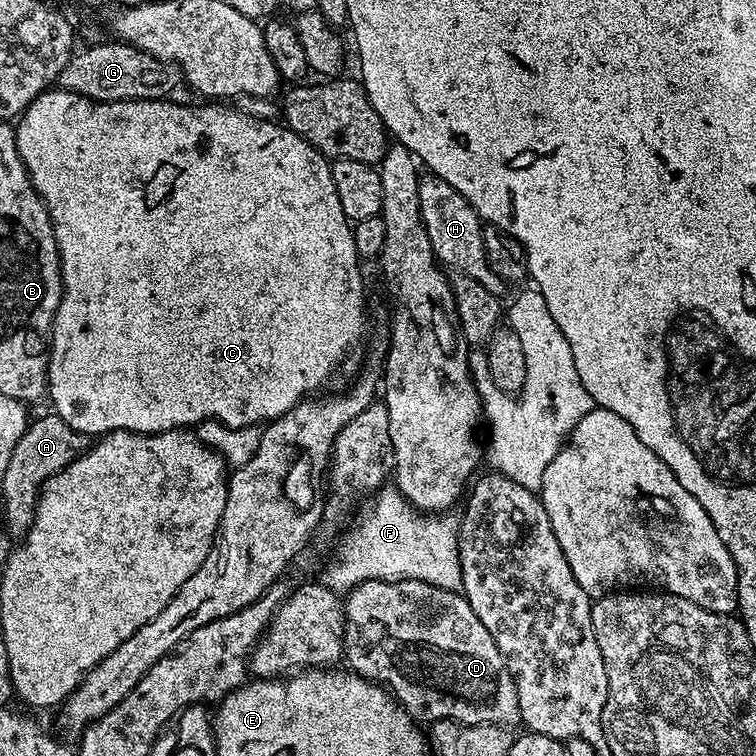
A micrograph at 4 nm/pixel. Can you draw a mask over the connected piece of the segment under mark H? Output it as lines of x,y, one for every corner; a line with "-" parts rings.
431,174
421,175
418,202
420,203
420,217
437,261
449,269
474,278
474,282
482,282
486,290
503,297
506,281
494,272
486,258
484,224
480,215
470,206
470,202
466,202
466,198
462,198
462,194
458,194
458,190
450,186
450,182
442,182
442,178

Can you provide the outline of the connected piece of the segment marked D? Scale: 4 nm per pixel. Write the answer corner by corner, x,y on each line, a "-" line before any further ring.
367,580
349,588
342,600
344,609
344,651
343,659
348,659
348,668
357,672
362,678
383,686
398,703
417,722
434,720
457,720
460,724
499,724
515,725
520,718
518,706
518,690
514,686
514,678
504,661
504,655
498,650
494,638
490,638
490,630
478,622
478,614
470,610
470,602
459,591
451,592
438,586
430,586
430,582
421,580

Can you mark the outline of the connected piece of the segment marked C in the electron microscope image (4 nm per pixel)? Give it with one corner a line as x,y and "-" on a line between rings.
56,86
56,87
53,87
53,88
52,88
52,89
51,89
51,90
45,90
45,91
43,91
43,92
41,92
41,93
40,93
40,95
38,95
38,96
36,96
36,97
34,97
34,99
33,99
33,100
32,100
32,101
30,101
30,102
29,102
29,104
28,104
28,108
27,108
27,109
26,109
26,111
24,111
24,112
21,112
21,113
20,113
20,115
19,115
19,117
18,117
18,123
17,123
17,124
16,124
16,125
15,125
15,129
16,129
16,145
17,145
17,146
18,146
18,154
19,154
19,155
20,155
20,157
21,157
21,158
22,158
22,162
23,162
23,163
24,163
24,165
25,165
25,166
26,166
26,170
27,170
27,171
28,171
28,176
29,176
29,177
30,177
30,178
31,178
31,180
32,180
32,185
33,185
33,186
34,186
34,190
35,190
35,191
36,191
36,193
38,193
38,195
39,195
39,196
40,196
40,197
41,197
41,198
42,198
42,202
43,202
43,203
44,203
44,205
45,205
45,206
46,206
46,210
47,210
47,211
48,211
48,213
49,213
49,214
50,214
50,222
51,222
51,223
52,223
52,229
53,229
53,230
54,230
54,238
55,238
55,239
56,239
56,245
57,245
57,246
58,246
58,250
59,250
59,251
60,251
60,273
61,273
61,274
62,274
62,282
63,282
63,283
64,283
64,293
63,293
63,294
62,294
62,298
61,298
61,299
60,299
60,305
59,305
59,306
58,306
58,310
57,310
57,311
56,311
56,317
55,317
55,318
54,318
54,319
52,319
52,330
51,330
51,333
50,333
50,339
49,339
49,341
48,341
48,395
47,395
47,399
48,399
48,400
49,400
49,401
51,401
51,400
52,400
52,408
51,408
51,411
52,411
52,412
53,412
53,413
55,413
55,415
57,415
57,416
60,416
60,417
61,417
61,418
62,418
62,422
66,422
66,426
70,426
70,427
71,427
71,428
73,428
73,429
74,429
74,430
78,430
78,431
79,431
79,432
80,432
80,433
82,433
82,434
83,434
83,435
84,435
84,436
86,436
86,437
89,437
89,438
99,438
99,437
101,437
101,436
103,436
103,435
104,435
104,433
105,433
105,432
141,432
141,433
142,433
142,434
158,434
158,433
159,433
159,432
169,432
169,431
170,431
170,430
174,430
174,429
175,429
175,428
186,428
186,429
191,429
191,428
192,428
192,427
193,427
193,426
196,426
196,425
192,425
192,424
200,424
200,423
202,423
202,422
203,422
203,420
217,420
217,421
216,421
216,422
215,422
215,423
216,423
216,424
217,424
217,425
220,425
220,426
223,426
223,427
225,427
225,428
251,428
251,427
253,427
253,426
264,426
264,425
267,425
267,424
268,424
268,423
269,423
269,422
271,422
271,421
273,421
273,420
276,420
276,419
277,419
277,418
279,418
279,417
280,417
280,416
285,416
285,414
286,414
286,413
287,413
287,412
289,412
289,410
291,410
291,409
292,409
292,408
293,408
293,407
294,407
294,406
295,406
295,404
298,404
298,403
300,403
300,401
301,401
301,400
303,400
303,399
305,399
305,398
308,398
308,397
311,397
311,396
312,396
312,395
313,395
313,394
316,394
316,393
319,393
319,392
320,392
320,391
321,391
321,389
320,389
320,390
319,390
319,388
320,388
320,387
322,387
322,386
323,386
323,384
324,384
324,383
326,383
326,382
327,382
327,380
328,380
328,379
330,379
330,378
331,378
331,376
332,376
332,375
334,375
334,374
335,374
335,372
336,372
336,367
338,367
338,366
339,366
339,364
340,364
340,363
342,363
342,362
343,362
343,360
344,360
344,355
346,355
346,354
347,354
347,352
352,352
352,351
354,351
354,350
355,350
355,348
356,348
356,347
358,347
358,346
359,346
359,344
360,344
360,339
362,339
362,338
363,338
363,336
364,336
364,280
363,280
363,278
362,278
362,277
360,277
360,267
362,267
362,261
361,261
361,258
360,258
360,256
359,256
359,255
358,255
358,253
357,253
357,252
356,252
356,247
355,247
355,246
354,246
354,234
353,234
353,233
352,233
352,229
353,229
353,225
352,225
352,224
351,224
351,223
350,223
350,222
349,222
349,221
348,221
348,219
347,219
347,218
346,218
346,214
345,214
345,213
344,213
344,211
343,211
343,210
342,210
342,202
338,202
338,190
334,190
334,178
333,178
333,177
332,177
332,165
331,165
331,163
330,163
330,160
329,160
329,157
327,157
327,156
324,156
324,155
322,155
322,153
321,153
321,152
319,152
319,151
318,151
318,150
317,150
317,149
316,149
316,148
315,148
315,147
314,147
314,146
310,146
310,142
306,142
306,138
302,138
302,137
301,137
301,136
299,136
299,135
298,135
298,134
294,134
294,130
290,130
290,129
289,129
289,128
288,128
288,127
287,127
287,126
285,126
285,125
284,125
284,124
283,124
283,123
280,123
280,122
277,122
277,121
266,121
266,120
259,120
259,119
258,119
258,118
254,118
254,117
250,117
250,115
249,115
249,114
242,114
242,113
240,113
240,112
239,112
239,110
238,110
238,109
236,109
236,108
235,108
235,107
234,107
234,106
229,106
229,105
228,105
228,108
227,108
227,106
226,106
226,105
224,105
224,104
227,104
227,103
224,103
224,102
200,102
200,103
204,103
204,104
175,104
175,102
174,102
174,101
172,101
172,98
165,98
165,99
162,99
162,100
105,100
105,101
103,101
103,102
97,102
97,101
95,101
95,100
91,100
91,99
90,99
90,98
86,98
86,97
85,97
85,96
83,96
83,95
82,95
82,94
78,94
78,93
77,93
77,92
68,92
68,91
66,91
66,90
65,90
65,88
62,88
62,87
59,87
59,86

